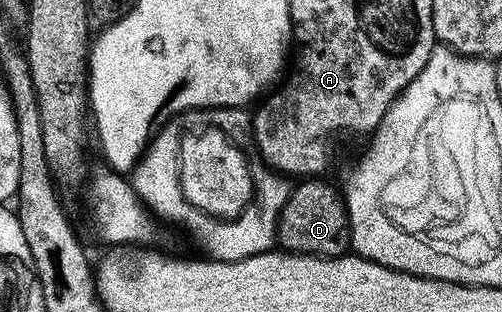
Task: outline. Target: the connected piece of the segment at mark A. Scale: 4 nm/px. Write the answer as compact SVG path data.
M292 47L294 72L285 76L286 84L284 79L277 90L265 96L266 104L252 115L252 138L254 137L263 161L270 166L269 170L286 177L325 176L325 171L332 166L332 160L324 155L326 145L336 143L338 131L374 132L398 95L427 65L433 49L434 47Z

